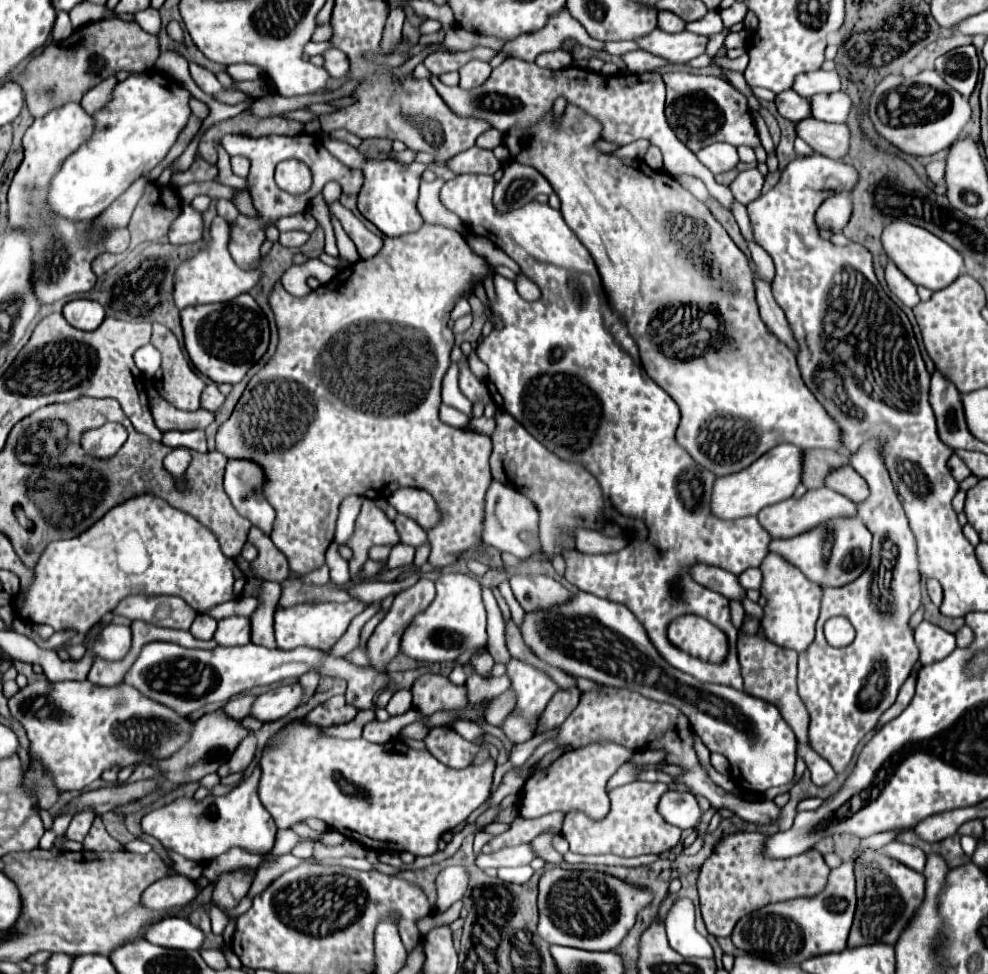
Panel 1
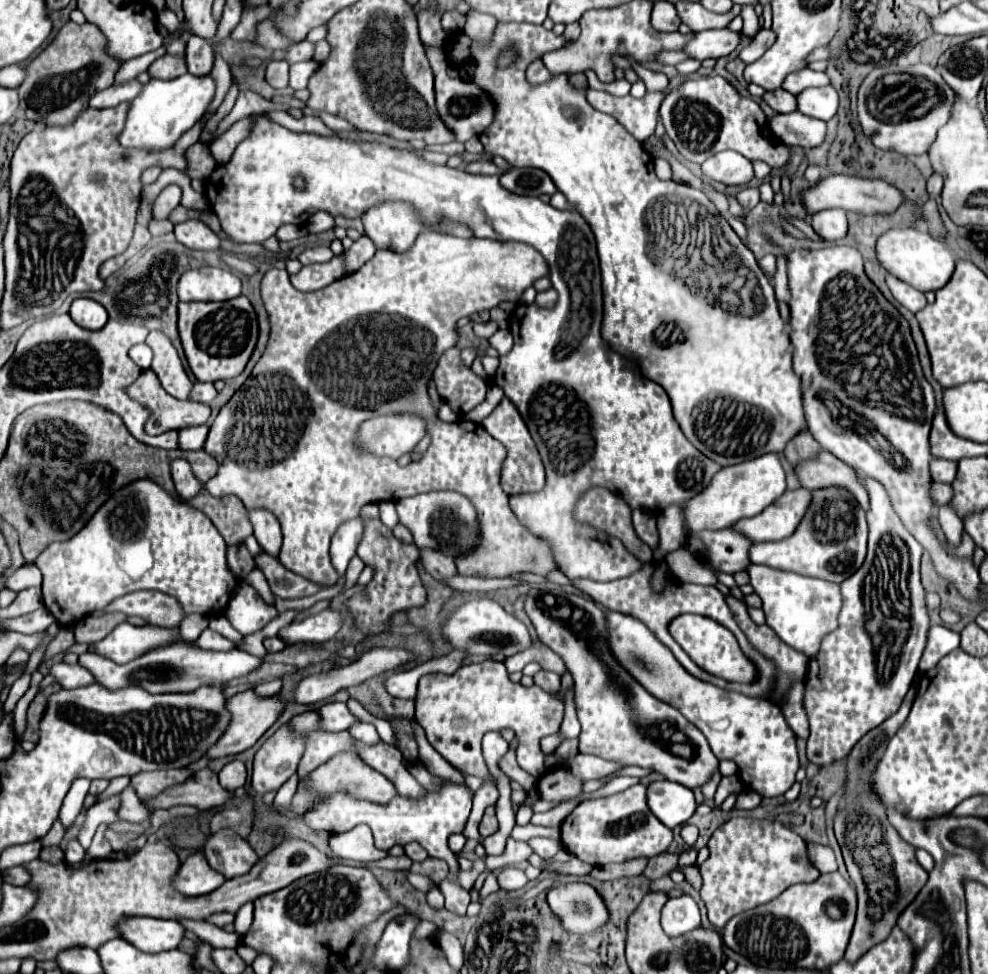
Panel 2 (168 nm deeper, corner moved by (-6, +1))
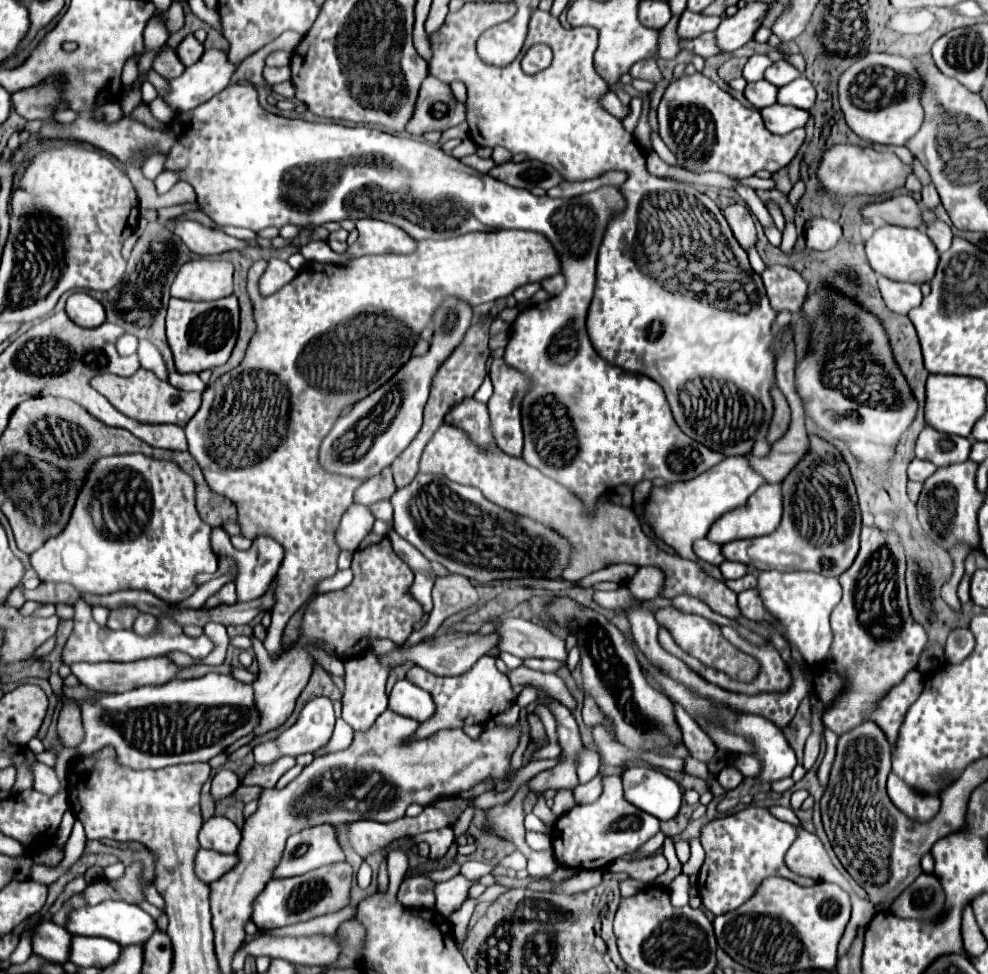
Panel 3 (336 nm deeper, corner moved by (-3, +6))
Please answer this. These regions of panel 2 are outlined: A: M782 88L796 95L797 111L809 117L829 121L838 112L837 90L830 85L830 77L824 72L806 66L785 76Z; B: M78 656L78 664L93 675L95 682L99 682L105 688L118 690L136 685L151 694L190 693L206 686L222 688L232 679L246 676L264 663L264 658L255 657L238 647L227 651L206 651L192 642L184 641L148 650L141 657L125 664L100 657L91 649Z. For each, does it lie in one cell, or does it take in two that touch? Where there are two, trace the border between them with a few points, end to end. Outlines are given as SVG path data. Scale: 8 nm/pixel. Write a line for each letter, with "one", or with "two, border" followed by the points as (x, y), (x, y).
A: two, border (829, 85), (807, 87), (796, 95)
B: one

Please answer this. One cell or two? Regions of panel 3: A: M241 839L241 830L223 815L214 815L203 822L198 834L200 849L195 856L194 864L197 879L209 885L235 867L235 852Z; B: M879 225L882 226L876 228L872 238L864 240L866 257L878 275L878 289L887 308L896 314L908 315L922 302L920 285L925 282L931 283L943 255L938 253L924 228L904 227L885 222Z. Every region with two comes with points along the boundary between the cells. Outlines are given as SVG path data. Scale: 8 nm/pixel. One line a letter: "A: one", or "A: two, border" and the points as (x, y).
A: two, border (200, 847), (225, 854), (234, 853)
B: two, border (878, 276), (881, 274), (890, 279), (917, 283), (919, 285)

